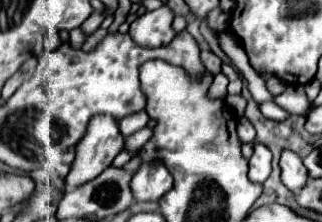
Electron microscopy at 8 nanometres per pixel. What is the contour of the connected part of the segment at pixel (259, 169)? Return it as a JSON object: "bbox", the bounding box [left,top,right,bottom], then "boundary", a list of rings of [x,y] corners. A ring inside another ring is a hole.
{"bbox":[249,143,271,183],"boundary":[[[255,143],[253,155],[249,157],[249,179],[263,183],[271,171],[271,151],[263,143]]]}

